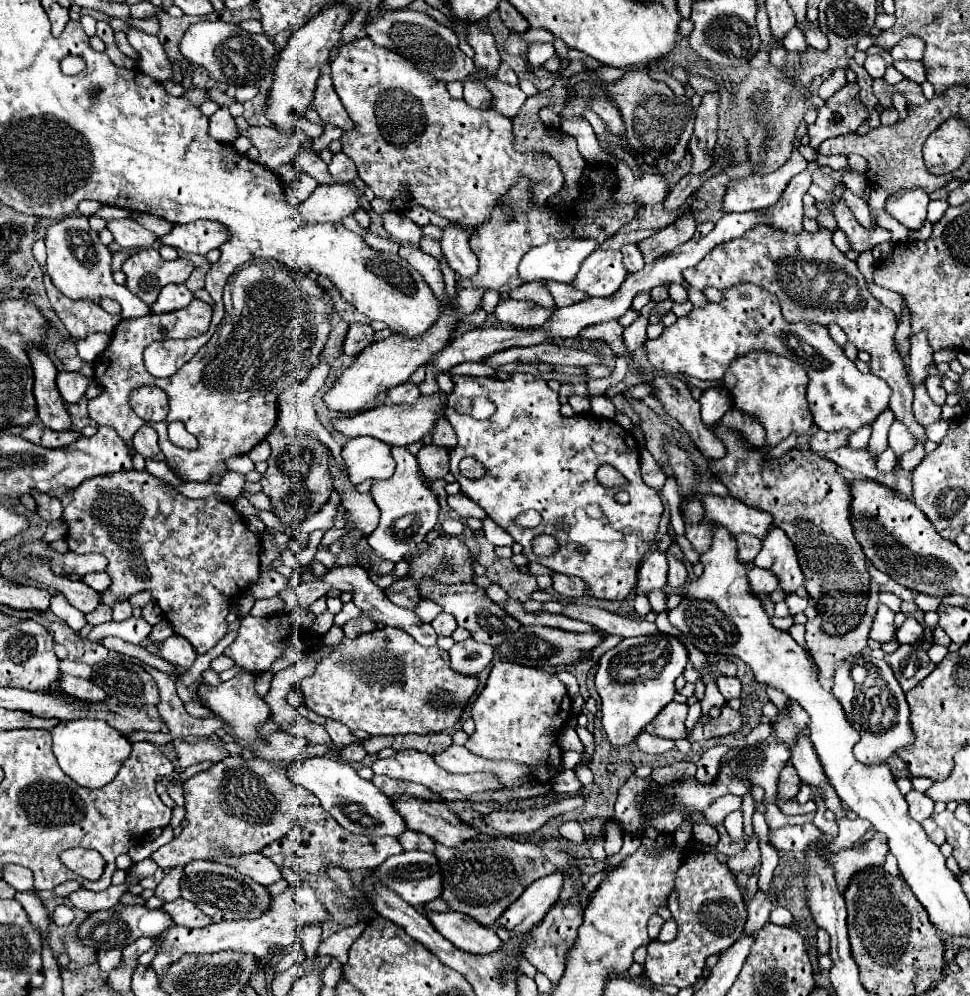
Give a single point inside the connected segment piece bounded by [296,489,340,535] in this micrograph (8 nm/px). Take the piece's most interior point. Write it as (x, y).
(323, 519)

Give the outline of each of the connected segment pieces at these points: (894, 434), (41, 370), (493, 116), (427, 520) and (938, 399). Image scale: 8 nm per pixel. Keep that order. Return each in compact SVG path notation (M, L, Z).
M894 420L890 426L890 434L888 434L888 444L894 450L894 454L900 458L904 452L908 452L910 448L914 448L916 440L912 436L912 432L908 430L906 424L902 424L900 420Z
M36 346L28 348L28 356L34 370L34 396L38 404L38 418L50 430L68 430L70 414L56 388L56 366L48 354Z
M370 38L342 44L330 62L330 74L336 94L354 122L354 128L344 132L340 138L342 152L356 162L360 178L372 188L376 198L396 200L410 196L420 206L436 212L452 224L476 228L490 220L494 206L516 184L518 176L526 176L532 182L530 194L532 202L538 206L544 206L546 200L564 186L564 174L550 154L536 150L520 154L514 150L510 118L498 114L494 108L472 108L464 98L454 100L444 82L418 70L400 54L376 46Z
M392 448L392 456L396 460L396 472L388 480L372 480L370 494L380 508L380 524L376 532L372 532L366 542L368 546L376 552L376 556L390 560L390 562L400 562L406 554L410 554L420 542L424 542L426 532L430 532L438 520L440 504L436 494L428 488L416 456L412 456L406 448Z
M928 376L926 378L926 392L928 396L934 400L934 404L942 406L944 400L946 400L946 390L942 388L942 382L938 376Z

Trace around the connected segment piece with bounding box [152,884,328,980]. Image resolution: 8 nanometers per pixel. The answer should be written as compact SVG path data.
M306 884L302 888L288 888L280 896L272 898L272 908L256 918L256 920L224 920L218 924L210 924L200 930L184 928L178 924L172 924L168 930L164 930L158 940L160 948L152 960L152 968L162 980L162 976L168 972L168 968L182 958L182 954L214 954L222 950L234 950L234 952L250 952L258 958L264 958L268 954L270 946L290 946L294 938L298 936L298 926L308 922L324 922L328 918L328 912L320 906L320 902L314 896L314 890Z

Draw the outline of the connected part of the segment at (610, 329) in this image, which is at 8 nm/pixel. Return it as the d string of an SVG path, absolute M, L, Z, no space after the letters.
M608 320L608 322L600 322L594 326L584 328L578 336L580 338L588 338L588 340L608 340L608 344L612 344L614 352L624 352L624 340L622 340L622 326L618 320Z

